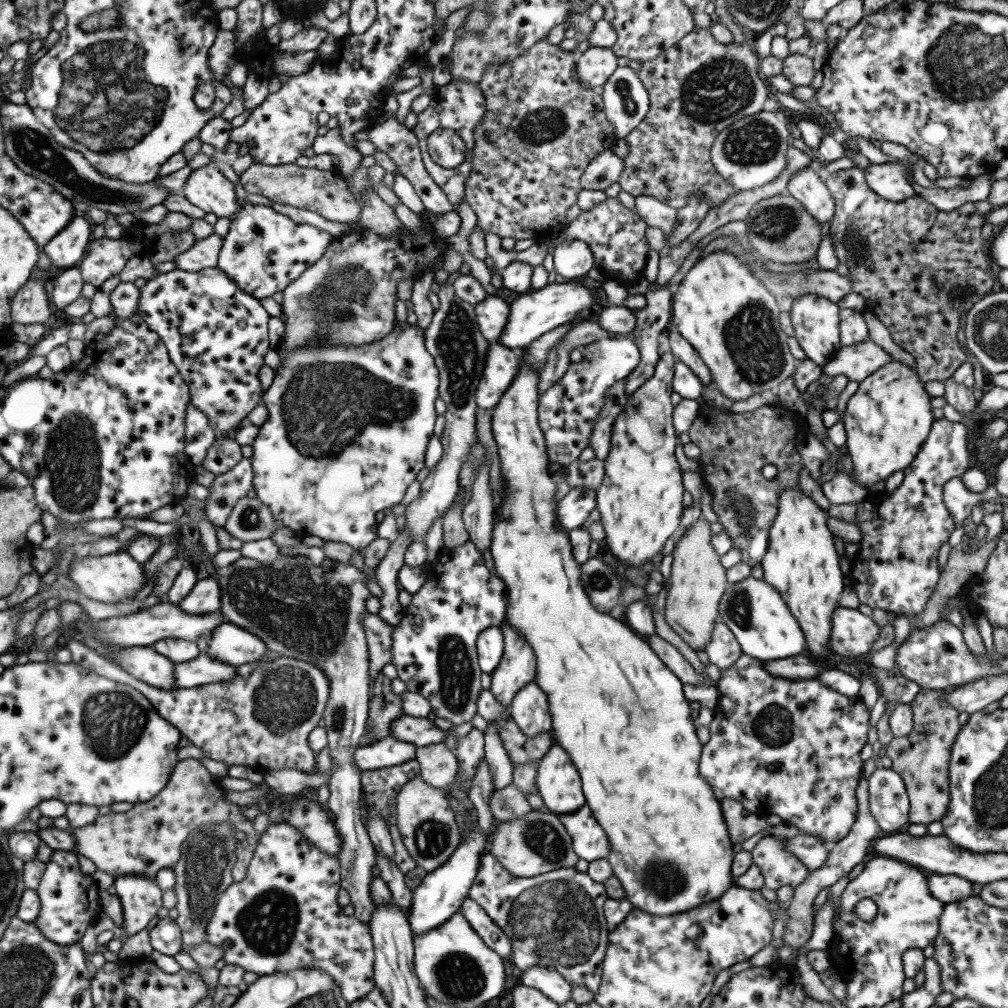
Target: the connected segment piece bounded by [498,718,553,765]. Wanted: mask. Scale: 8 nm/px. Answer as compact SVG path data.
M511 718L502 723L498 735L513 765L537 763L553 745L549 731L541 732L537 736L525 736Z

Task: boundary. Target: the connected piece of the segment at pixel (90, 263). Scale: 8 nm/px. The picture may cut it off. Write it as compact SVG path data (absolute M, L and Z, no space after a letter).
M167 212L164 218L157 224L146 224L142 229L138 226L131 229L132 236L130 237L113 239L104 236L98 239L93 238L92 242L89 243L89 247L86 248L86 253L82 260L76 266L80 271L82 282L88 282L95 286L95 288L98 288L111 275L119 274L125 266L127 259L131 256L141 252L147 253L151 242L157 239L161 233L165 233L165 231L185 231L185 229L190 229L192 222L193 218L189 218L185 214Z

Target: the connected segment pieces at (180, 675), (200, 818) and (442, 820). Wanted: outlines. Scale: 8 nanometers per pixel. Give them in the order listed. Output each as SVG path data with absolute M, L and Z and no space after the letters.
M204 655L184 663L173 663L173 684L175 689L200 687L204 684L227 683L233 679L237 666L223 664Z
M193 758L177 761L165 786L151 799L133 804L125 812L97 815L91 824L70 828L75 838L75 851L91 860L97 870L113 878L123 875L139 875L154 879L157 870L174 870L180 855L181 843L201 823L227 823L235 827L240 837L245 838L247 862L253 854L258 836L253 830L253 821L239 812L239 806L228 801L220 788L219 779L211 776L205 767Z
M416 775L399 789L394 803L396 827L401 842L415 864L427 872L444 864L459 844L459 833L449 806L447 790L433 788Z

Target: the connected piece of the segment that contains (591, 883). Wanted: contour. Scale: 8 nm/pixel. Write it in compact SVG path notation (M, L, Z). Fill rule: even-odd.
M486 852L477 862L477 872L467 897L475 901L507 936L511 962L519 971L523 972L533 966L550 967L571 987L583 986L593 994L597 991L602 974L601 962L608 944L607 934L610 931L602 911L602 904L608 898L602 883L574 867L560 868L529 878L513 876L501 867L501 863L497 863L493 855Z

